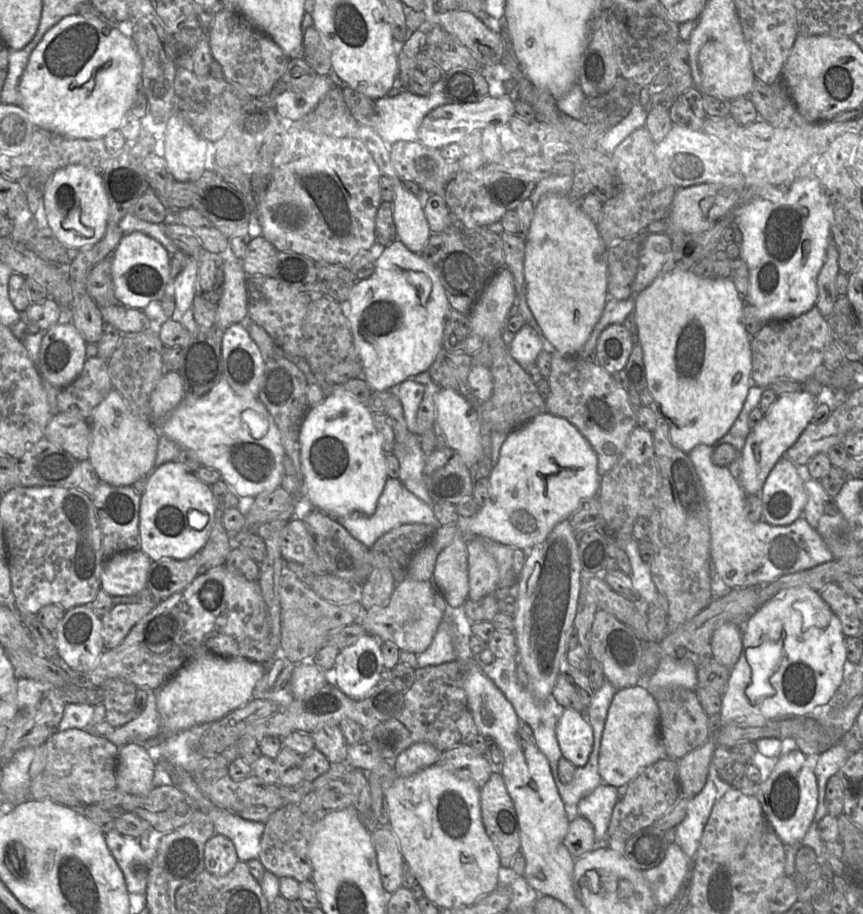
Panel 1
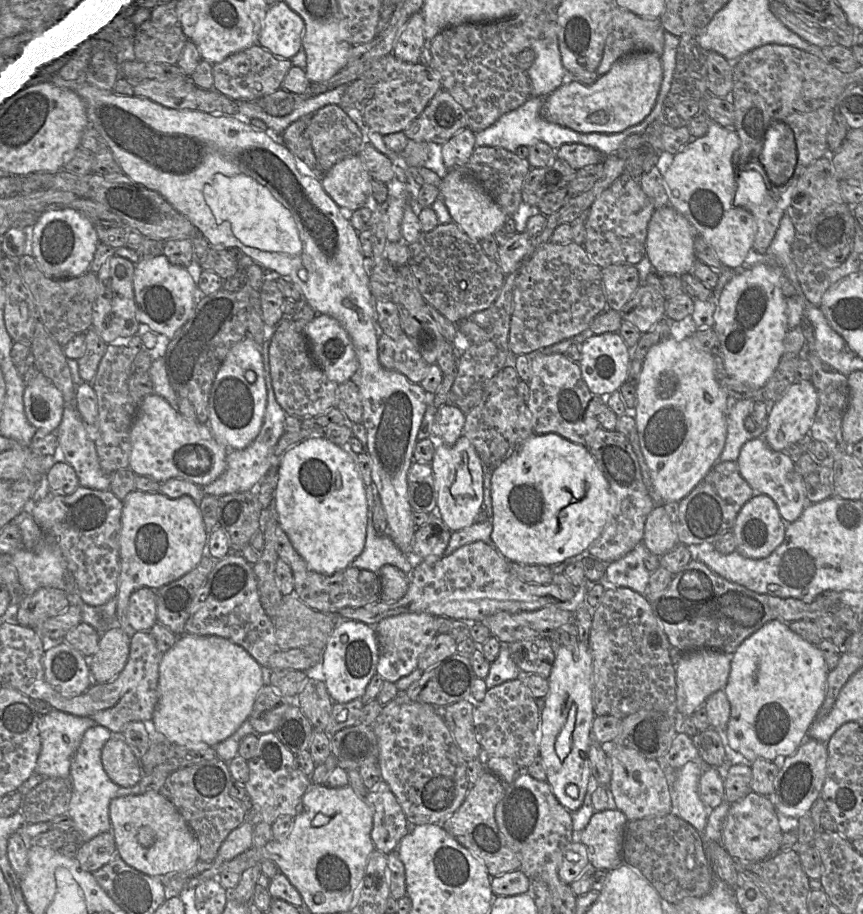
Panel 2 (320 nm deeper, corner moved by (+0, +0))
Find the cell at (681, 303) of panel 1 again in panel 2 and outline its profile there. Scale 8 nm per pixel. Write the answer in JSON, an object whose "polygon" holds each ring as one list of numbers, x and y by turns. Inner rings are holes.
{"polygon":[[672,336,648,350,635,389,637,434,653,486,665,502,679,502,704,479,722,453,727,436,728,393,715,378,712,354,695,349,688,338,678,341]]}

